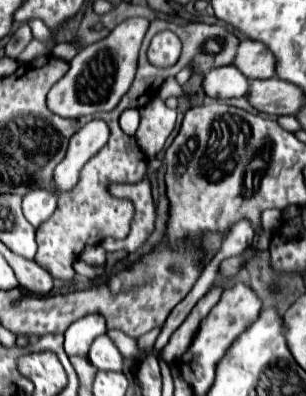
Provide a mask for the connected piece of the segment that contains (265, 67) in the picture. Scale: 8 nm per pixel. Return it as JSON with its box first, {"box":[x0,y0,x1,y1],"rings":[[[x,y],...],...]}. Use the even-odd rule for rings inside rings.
{"box":[234,39,274,79],"rings":[[[244,39],[238,45],[236,57],[234,57],[234,67],[250,77],[250,79],[270,79],[274,77],[274,57],[272,53],[258,41]]]}

